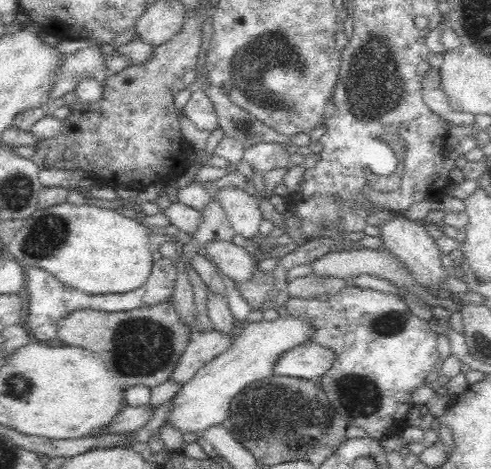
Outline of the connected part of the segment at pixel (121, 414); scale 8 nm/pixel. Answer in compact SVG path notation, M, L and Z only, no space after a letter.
M149 405L134 407L127 406L125 409L118 411L112 422L107 427L100 427L93 430L88 436L98 437L104 434L127 434L135 432L142 428L153 414L153 407Z

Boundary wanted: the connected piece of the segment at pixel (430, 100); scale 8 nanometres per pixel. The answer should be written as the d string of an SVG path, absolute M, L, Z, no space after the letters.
M430 68L428 72L421 78L421 94L426 106L439 117L442 117L449 124L473 125L475 126L475 116L473 114L465 114L454 110L450 106L447 94L441 87L441 78L439 70Z

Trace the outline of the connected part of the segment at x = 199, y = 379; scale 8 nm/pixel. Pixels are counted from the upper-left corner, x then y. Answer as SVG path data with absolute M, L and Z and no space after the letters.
M287 314L272 322L249 323L242 334L237 336L228 350L217 356L183 383L171 398L171 409L166 416L168 426L173 426L182 434L204 432L212 426L222 424L229 415L231 400L253 382L274 375L273 366L279 356L291 348L304 343L312 343L314 327L310 321L298 319Z

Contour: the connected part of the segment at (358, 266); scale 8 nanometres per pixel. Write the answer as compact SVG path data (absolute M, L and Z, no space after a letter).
M354 248L352 251L337 251L326 254L321 258L318 258L315 262L312 262L314 276L335 276L336 278L342 278L346 280L351 276L358 276L362 274L370 274L374 278L384 278L384 280L390 280L392 284L398 287L403 287L406 291L416 294L422 301L430 303L433 300L432 294L426 291L426 287L423 287L418 281L413 280L410 271L405 270L401 265L400 260L392 255L392 252L386 252L384 250L371 250L364 248Z

